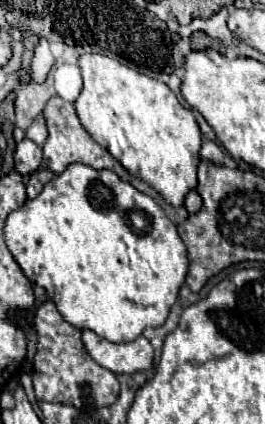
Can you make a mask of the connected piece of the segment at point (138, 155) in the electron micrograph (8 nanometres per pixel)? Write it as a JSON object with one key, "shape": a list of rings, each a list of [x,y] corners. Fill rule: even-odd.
{"shape":[[[87,53],[79,57],[79,67],[83,75],[83,91],[75,101],[75,109],[85,131],[105,147],[133,177],[143,179],[149,187],[161,193],[161,197],[179,207],[185,201],[185,195],[197,187],[197,165],[199,165],[199,149],[201,149],[201,129],[193,117],[193,113],[177,101],[175,93],[161,81],[145,73],[139,73],[111,57],[99,53]]]}

